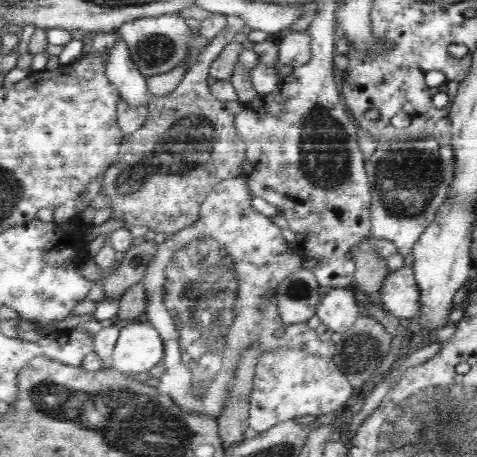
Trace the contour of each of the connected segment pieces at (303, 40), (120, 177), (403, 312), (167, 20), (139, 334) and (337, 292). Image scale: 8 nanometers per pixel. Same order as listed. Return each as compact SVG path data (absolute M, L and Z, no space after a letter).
M307 30L293 31L277 42L278 62L295 67L304 66L311 58L311 36Z
M226 15L226 26L200 50L179 85L164 96L150 95L146 104L148 118L142 127L124 137L115 162L103 174L104 183L100 187L100 191L111 200L108 204L112 209L110 218L123 221L122 227L130 230L132 227L143 226L150 230L150 236L158 232L172 236L198 220L206 197L209 197L210 192L213 192L220 182L243 175L247 147L235 128L236 116L244 111L243 104L230 100L226 100L226 104L222 100L218 102L210 92L206 78L212 62L235 40L234 35L244 30L247 30L246 26L239 16Z
M412 267L388 272L379 289L381 305L399 320L419 313L419 288Z
M166 13L158 16L140 17L125 22L124 27L118 31L122 39L128 44L132 62L138 67L140 73L146 78L154 74L168 72L186 56L186 53L192 50L194 36L186 25L185 19L178 13Z
M146 319L130 321L119 330L112 353L115 371L137 374L156 366L165 354L165 342Z
M349 287L325 289L317 306L317 316L332 332L345 333L362 314L362 307Z

